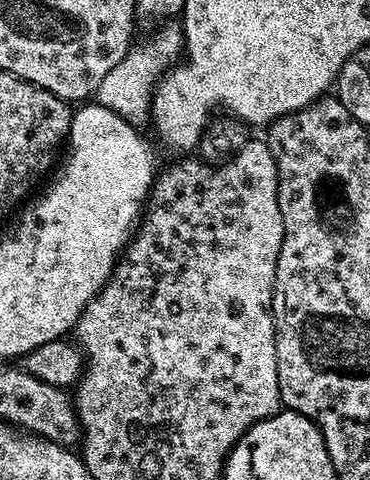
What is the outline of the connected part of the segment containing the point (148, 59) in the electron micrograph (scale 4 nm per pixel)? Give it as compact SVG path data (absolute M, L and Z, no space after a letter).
M167 21L155 30L158 31L139 50L138 47L130 49L124 56L124 60L120 60L120 64L116 64L116 68L112 68L112 72L108 72L108 76L104 76L104 80L100 80L98 85L97 105L116 112L132 126L141 127L142 121L145 118L147 121L151 117L152 95L159 78L184 54L182 28L177 21Z

